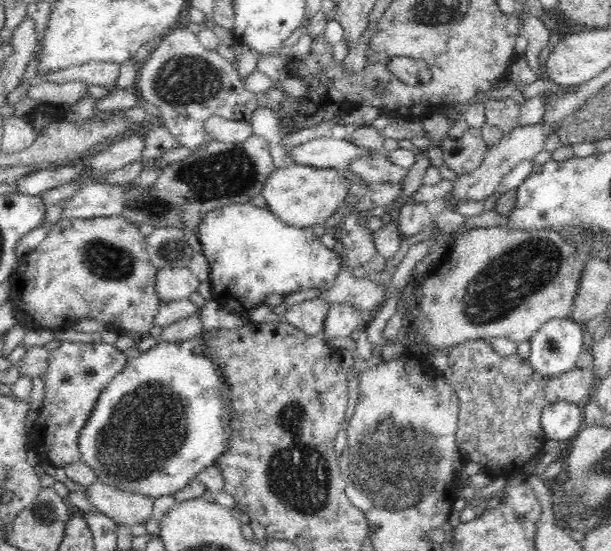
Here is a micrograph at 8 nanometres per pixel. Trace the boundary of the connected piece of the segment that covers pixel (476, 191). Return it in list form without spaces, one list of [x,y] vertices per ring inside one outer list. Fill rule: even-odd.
[[[543,121],[534,125],[515,127],[500,138],[499,143],[493,145],[485,153],[483,162],[470,173],[458,175],[453,182],[451,190],[451,199],[453,199],[452,210],[457,201],[467,199],[474,201],[483,201],[495,193],[504,176],[519,162],[523,160],[532,160],[541,150],[544,149],[545,140],[551,134],[551,127],[547,127]]]

